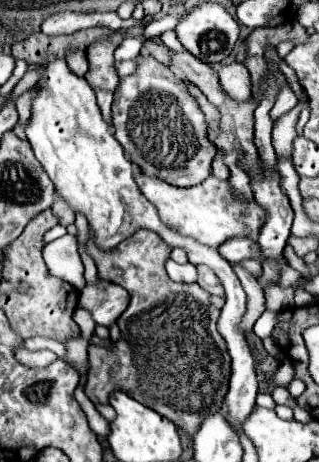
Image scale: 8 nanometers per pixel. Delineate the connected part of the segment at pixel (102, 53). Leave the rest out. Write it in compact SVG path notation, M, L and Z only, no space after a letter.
M112 32L96 42L92 42L86 50L90 70L86 72L86 80L96 90L108 90L114 92L120 80L114 68L114 50L122 44L124 36L120 32Z

